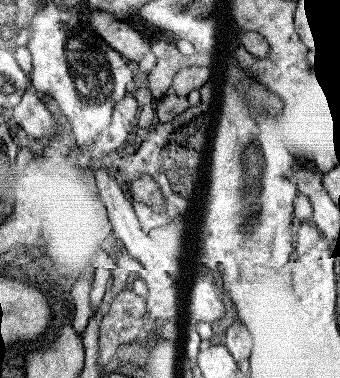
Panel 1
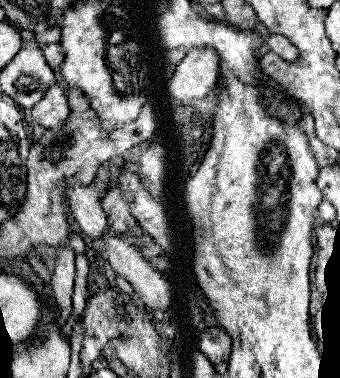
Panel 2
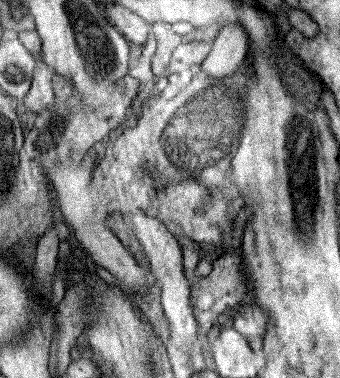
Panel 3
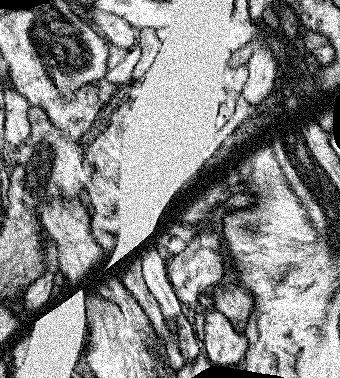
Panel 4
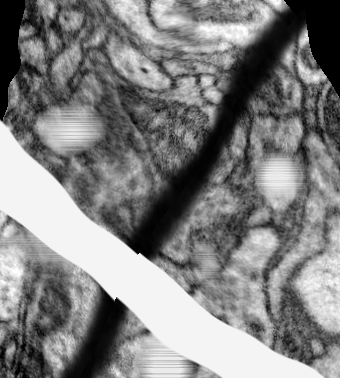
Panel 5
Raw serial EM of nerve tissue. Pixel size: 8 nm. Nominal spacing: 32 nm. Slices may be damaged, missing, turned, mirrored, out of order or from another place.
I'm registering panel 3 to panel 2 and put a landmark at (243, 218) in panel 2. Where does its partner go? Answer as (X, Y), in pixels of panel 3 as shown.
(284, 195)

